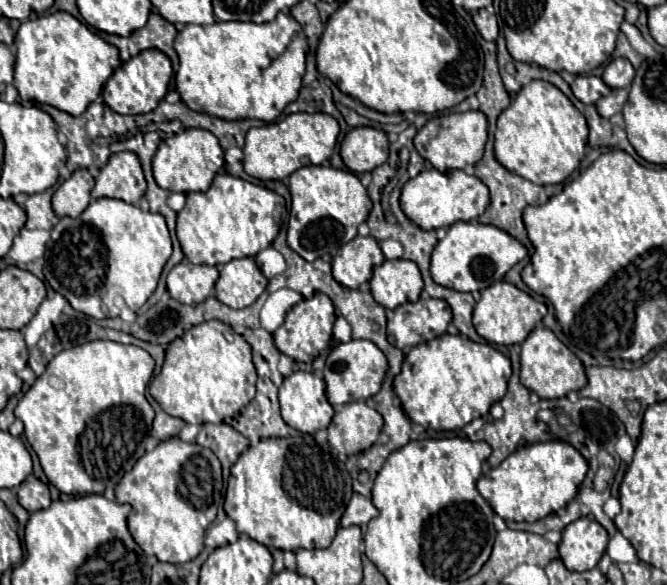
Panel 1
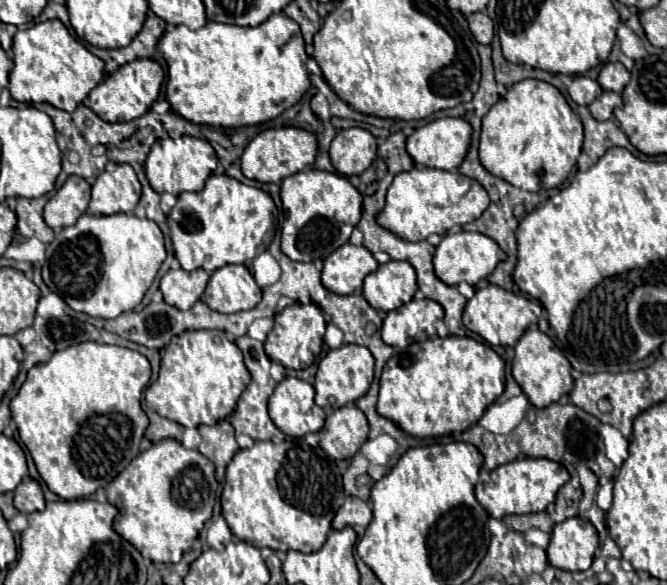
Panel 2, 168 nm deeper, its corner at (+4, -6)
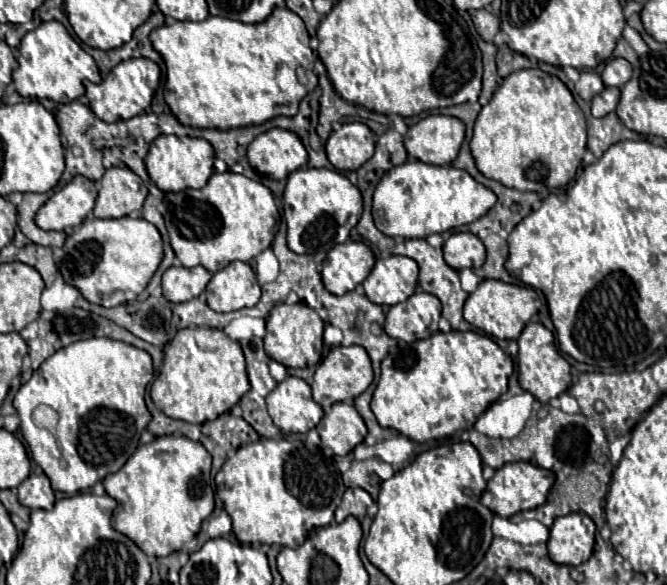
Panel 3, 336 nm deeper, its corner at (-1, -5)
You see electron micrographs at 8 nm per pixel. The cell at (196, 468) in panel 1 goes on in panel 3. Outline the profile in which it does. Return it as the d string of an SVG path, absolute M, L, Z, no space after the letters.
M159 436L151 444L141 444L119 472L109 474L103 480L103 486L119 504L113 518L113 528L131 538L147 556L169 556L181 550L181 546L199 532L201 522L215 508L211 454L201 442L193 442L185 436Z

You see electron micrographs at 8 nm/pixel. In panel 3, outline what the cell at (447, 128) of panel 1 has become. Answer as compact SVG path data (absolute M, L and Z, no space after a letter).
M427 116L405 134L405 148L409 156L435 166L451 164L463 144L465 124L455 116Z

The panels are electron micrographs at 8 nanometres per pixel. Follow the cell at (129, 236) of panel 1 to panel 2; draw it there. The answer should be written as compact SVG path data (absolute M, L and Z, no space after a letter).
M84 213L72 227L64 227L46 247L46 263L42 267L42 277L50 291L58 293L74 311L82 311L92 317L112 319L124 311L132 311L138 307L164 259L164 235L160 227L150 219L138 219L136 215L126 213L100 217Z

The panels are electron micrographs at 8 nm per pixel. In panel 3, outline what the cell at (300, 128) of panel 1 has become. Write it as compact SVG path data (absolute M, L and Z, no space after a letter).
M271 128L249 144L247 158L253 170L273 180L285 180L297 168L307 166L309 154L295 132Z

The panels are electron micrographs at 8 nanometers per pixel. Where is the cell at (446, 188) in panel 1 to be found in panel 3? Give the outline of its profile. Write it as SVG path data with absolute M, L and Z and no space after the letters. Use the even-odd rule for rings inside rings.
M413 160L391 168L383 176L373 194L373 216L377 228L391 238L427 238L429 234L441 234L475 222L485 216L495 202L497 196L483 184L475 182L465 170L457 170L453 166L431 166ZM379 210L383 212L385 222L377 216Z

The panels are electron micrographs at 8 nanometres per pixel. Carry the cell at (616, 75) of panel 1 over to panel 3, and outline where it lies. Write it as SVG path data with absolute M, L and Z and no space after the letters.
M613 58L613 60L607 62L601 78L603 78L605 86L621 88L631 78L631 64L623 58Z

